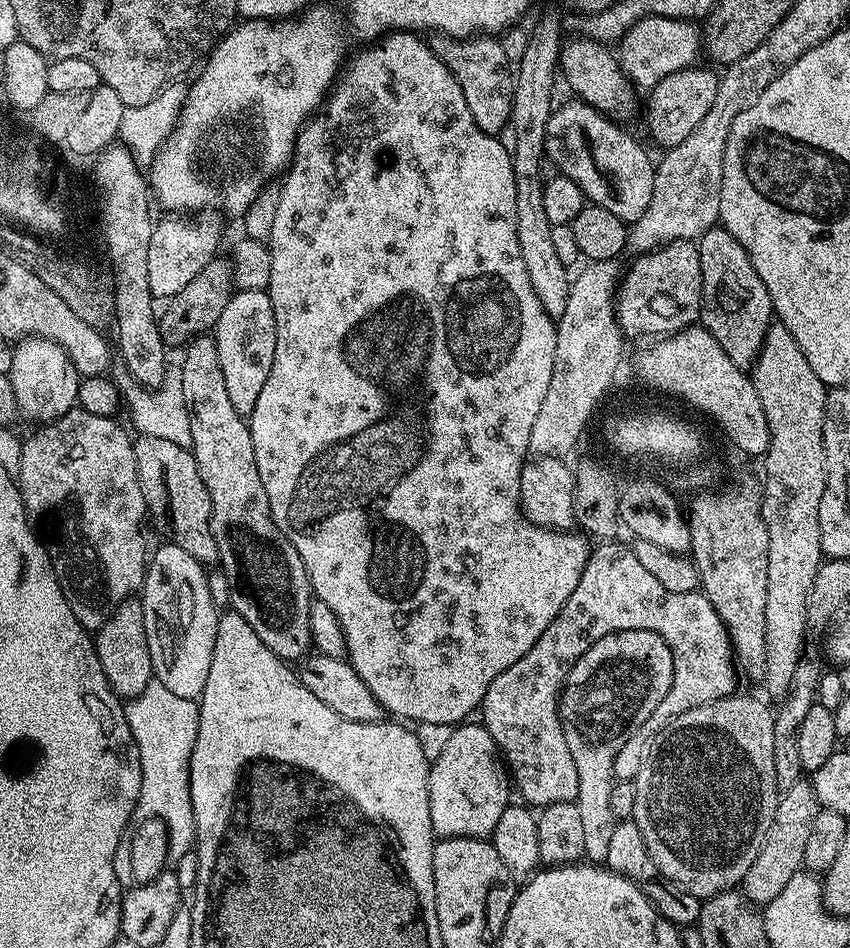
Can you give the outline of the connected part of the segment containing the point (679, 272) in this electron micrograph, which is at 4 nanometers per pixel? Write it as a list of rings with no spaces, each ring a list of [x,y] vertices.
[[[675,240],[635,259],[632,269],[623,273],[618,284],[616,321],[625,337],[663,338],[695,325],[700,315],[702,286],[699,247],[691,240]]]

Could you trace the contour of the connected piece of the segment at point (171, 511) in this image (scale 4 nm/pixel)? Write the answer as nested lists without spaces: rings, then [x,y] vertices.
[[[143,434],[135,437],[132,449],[138,478],[144,486],[145,493],[152,494],[158,491],[160,480],[164,483],[168,516],[172,519],[171,543],[182,546],[182,550],[186,550],[186,554],[193,556],[200,564],[215,565],[220,559],[220,551],[212,533],[212,503],[191,451],[182,446],[174,446],[174,442],[166,442],[166,438],[154,438]]]

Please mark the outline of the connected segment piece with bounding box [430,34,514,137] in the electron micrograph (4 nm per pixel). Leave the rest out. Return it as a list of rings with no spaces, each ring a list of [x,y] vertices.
[[[436,34],[431,37],[430,47],[462,86],[462,94],[466,97],[466,106],[470,106],[470,114],[474,114],[474,122],[478,122],[486,134],[499,137],[500,131],[509,127],[514,81],[513,69],[500,40],[488,34],[477,34],[471,38]]]

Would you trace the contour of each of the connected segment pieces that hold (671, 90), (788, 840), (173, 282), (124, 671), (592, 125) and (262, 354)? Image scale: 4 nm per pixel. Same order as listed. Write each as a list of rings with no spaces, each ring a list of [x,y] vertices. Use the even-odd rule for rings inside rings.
[[[700,67],[683,68],[681,72],[670,74],[647,93],[648,132],[660,150],[678,146],[678,142],[686,142],[686,138],[698,130],[698,122],[706,118],[706,110],[714,106],[714,94],[718,94],[720,85],[717,73]]]
[[[802,778],[797,784],[790,786],[790,790],[779,793],[770,830],[766,830],[764,844],[742,881],[742,891],[753,904],[769,904],[786,887],[790,878],[804,868],[810,826],[814,826],[814,818],[818,818],[820,809],[821,804],[815,796],[815,790],[807,779]]]
[[[172,214],[155,225],[150,238],[148,251],[148,277],[150,290],[153,297],[171,298],[180,293],[194,278],[198,278],[200,271],[211,260],[217,259],[220,248],[220,239],[224,236],[224,228],[216,220],[196,220],[191,224],[191,219],[180,214]]]
[[[139,599],[124,600],[112,616],[101,627],[94,638],[96,653],[102,664],[103,673],[111,688],[121,699],[129,700],[140,696],[153,679],[152,659],[146,640],[144,608]]]
[[[579,98],[569,99],[569,104],[564,104],[555,109],[552,112],[548,125],[545,130],[545,148],[544,151],[546,153],[547,159],[552,160],[554,162],[554,166],[556,167],[557,173],[559,175],[565,176],[566,178],[570,178],[574,182],[578,182],[578,186],[582,190],[582,194],[584,195],[585,201],[589,205],[605,208],[606,210],[610,210],[610,214],[615,214],[616,217],[622,218],[622,222],[626,225],[634,225],[638,222],[638,218],[642,218],[646,214],[646,210],[650,206],[650,198],[654,194],[654,178],[656,177],[656,170],[654,167],[654,160],[651,160],[648,157],[648,152],[643,148],[642,145],[639,144],[638,141],[635,140],[632,136],[627,136],[626,133],[623,132],[622,129],[619,128],[616,124],[611,124],[609,117],[605,115],[605,113],[600,112],[597,108],[591,108],[590,105],[584,103],[583,100]]]
[[[240,290],[233,294],[230,302],[226,302],[226,310],[222,310],[222,318],[218,318],[214,338],[219,346],[219,358],[223,362],[223,374],[234,408],[242,414],[251,414],[262,388],[266,386],[266,378],[270,378],[270,366],[274,362],[276,323],[274,306],[267,291]]]

